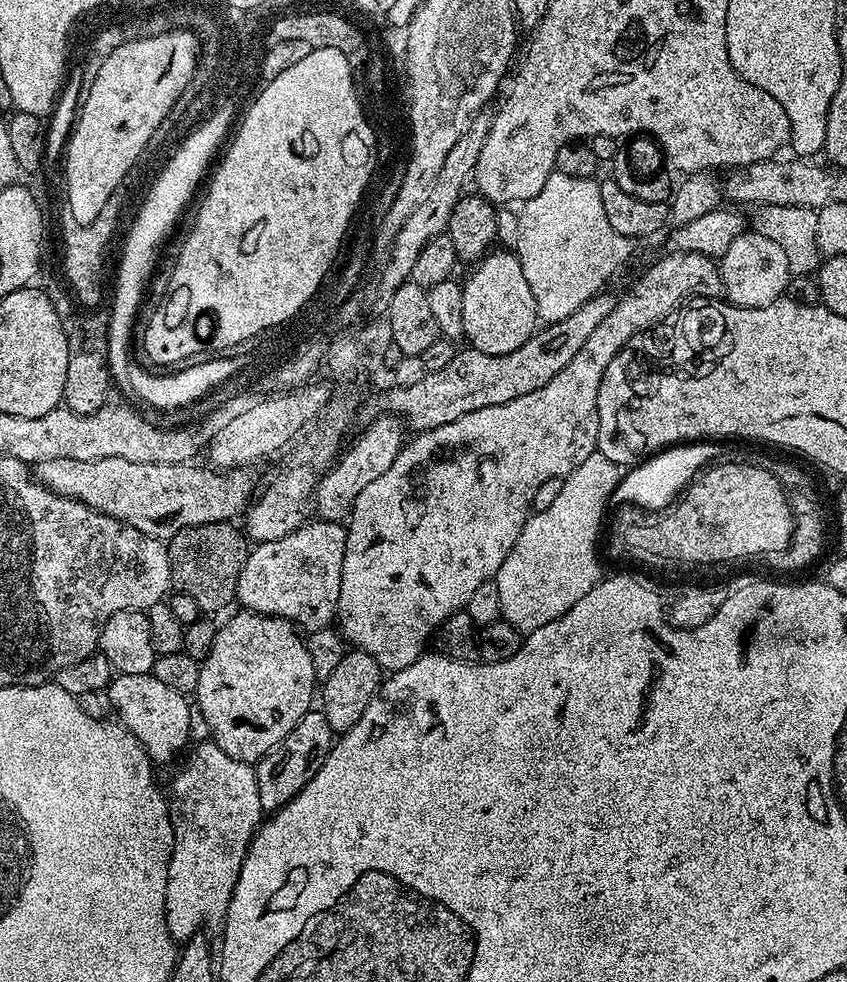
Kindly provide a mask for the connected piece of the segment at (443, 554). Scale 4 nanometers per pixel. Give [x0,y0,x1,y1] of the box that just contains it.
[336,252,724,673]

